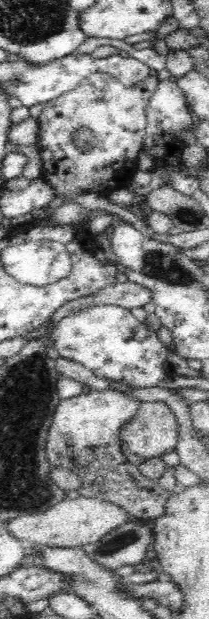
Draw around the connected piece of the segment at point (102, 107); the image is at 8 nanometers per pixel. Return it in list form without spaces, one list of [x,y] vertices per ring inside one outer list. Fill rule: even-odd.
[[[97,72],[83,79],[77,88],[44,104],[37,116],[37,147],[41,154],[41,177],[55,189],[56,195],[72,197],[81,191],[93,191],[107,195],[131,182],[133,174],[138,169],[138,158],[143,152],[142,145],[147,124],[145,110],[159,81],[157,75],[149,75],[135,86],[127,87],[104,72]],[[81,128],[86,128],[90,132],[91,148],[81,149],[75,146],[75,136]]]

